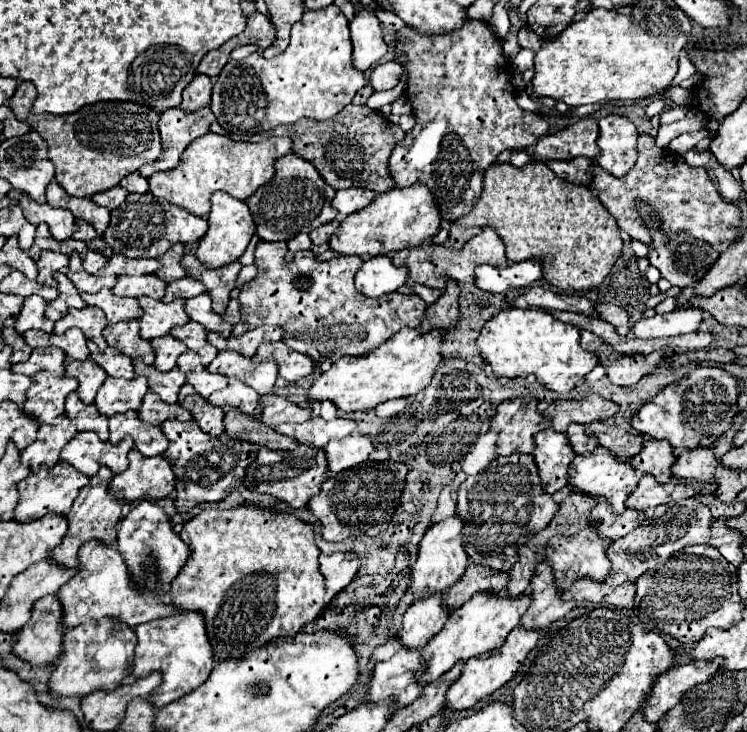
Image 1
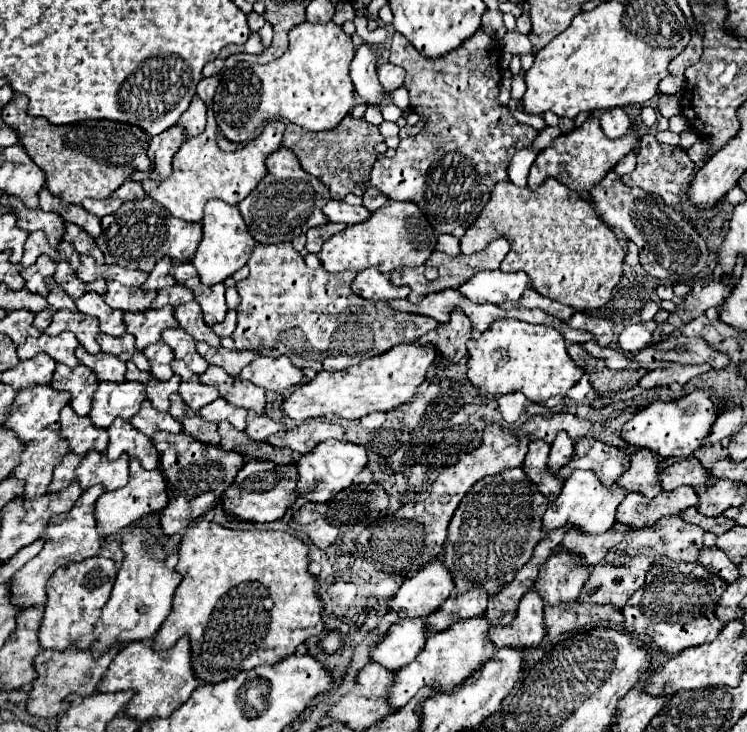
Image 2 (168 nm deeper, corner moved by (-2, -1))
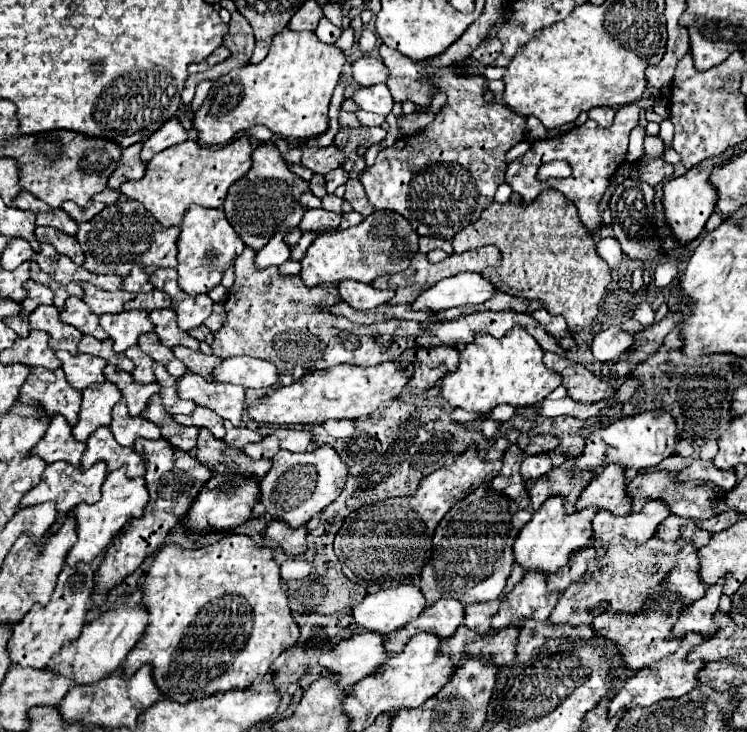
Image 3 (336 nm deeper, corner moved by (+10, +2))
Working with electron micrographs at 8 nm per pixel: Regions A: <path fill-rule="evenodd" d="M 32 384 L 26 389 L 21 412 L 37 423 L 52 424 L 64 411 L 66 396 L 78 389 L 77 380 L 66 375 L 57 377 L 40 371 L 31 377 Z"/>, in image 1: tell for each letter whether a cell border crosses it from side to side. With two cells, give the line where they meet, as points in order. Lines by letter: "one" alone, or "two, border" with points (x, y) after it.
A: one

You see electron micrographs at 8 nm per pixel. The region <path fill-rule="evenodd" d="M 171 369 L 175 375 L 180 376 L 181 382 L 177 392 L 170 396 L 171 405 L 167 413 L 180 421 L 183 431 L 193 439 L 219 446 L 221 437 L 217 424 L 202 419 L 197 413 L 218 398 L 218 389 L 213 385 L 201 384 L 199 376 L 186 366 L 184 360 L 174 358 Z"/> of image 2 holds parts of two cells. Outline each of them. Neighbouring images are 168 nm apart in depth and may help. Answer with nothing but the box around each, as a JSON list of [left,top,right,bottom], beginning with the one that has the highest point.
[[171,358,219,411],[167,392,221,446]]

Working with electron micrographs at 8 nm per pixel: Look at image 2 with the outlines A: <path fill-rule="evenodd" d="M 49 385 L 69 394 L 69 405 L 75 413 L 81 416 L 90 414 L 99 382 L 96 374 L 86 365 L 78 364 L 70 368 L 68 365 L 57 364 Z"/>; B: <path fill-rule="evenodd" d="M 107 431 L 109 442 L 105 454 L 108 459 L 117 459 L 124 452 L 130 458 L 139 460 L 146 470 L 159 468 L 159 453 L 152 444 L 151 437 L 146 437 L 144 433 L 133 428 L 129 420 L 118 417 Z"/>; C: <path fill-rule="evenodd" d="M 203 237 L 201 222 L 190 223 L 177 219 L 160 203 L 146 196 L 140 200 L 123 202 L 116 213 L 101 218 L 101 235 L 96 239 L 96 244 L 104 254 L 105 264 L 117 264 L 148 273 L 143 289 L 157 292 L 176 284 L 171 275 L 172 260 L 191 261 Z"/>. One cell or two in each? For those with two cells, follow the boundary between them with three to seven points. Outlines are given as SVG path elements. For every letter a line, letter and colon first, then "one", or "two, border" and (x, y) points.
A: one
B: one
C: two, border (171, 260), (166, 255), (164, 256), (153, 266), (150, 273)

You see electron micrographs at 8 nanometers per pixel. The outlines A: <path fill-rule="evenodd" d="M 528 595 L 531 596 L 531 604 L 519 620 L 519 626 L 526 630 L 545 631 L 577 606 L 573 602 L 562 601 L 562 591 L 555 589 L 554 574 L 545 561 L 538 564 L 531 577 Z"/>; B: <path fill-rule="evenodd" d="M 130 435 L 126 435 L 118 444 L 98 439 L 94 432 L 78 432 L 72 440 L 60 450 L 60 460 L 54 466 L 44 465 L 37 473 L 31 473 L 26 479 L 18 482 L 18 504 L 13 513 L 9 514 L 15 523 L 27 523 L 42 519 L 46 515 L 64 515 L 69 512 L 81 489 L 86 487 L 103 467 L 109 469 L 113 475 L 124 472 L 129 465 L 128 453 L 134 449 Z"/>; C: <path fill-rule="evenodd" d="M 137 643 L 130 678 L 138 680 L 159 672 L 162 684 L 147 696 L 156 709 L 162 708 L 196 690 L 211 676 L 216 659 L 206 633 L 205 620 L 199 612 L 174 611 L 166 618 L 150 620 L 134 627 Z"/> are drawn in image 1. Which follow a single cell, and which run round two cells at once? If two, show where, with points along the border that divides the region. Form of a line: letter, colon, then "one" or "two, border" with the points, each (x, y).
A: one
B: two, border (62, 463), (69, 463), (89, 478)
C: one

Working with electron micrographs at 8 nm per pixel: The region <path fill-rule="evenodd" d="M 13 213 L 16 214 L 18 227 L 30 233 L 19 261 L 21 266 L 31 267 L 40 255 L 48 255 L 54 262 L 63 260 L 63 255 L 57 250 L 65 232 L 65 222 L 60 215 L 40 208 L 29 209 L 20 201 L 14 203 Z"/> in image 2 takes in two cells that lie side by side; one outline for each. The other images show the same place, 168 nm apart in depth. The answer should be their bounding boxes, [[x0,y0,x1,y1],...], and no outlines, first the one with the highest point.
[[13,201,65,250],[19,232,63,267]]

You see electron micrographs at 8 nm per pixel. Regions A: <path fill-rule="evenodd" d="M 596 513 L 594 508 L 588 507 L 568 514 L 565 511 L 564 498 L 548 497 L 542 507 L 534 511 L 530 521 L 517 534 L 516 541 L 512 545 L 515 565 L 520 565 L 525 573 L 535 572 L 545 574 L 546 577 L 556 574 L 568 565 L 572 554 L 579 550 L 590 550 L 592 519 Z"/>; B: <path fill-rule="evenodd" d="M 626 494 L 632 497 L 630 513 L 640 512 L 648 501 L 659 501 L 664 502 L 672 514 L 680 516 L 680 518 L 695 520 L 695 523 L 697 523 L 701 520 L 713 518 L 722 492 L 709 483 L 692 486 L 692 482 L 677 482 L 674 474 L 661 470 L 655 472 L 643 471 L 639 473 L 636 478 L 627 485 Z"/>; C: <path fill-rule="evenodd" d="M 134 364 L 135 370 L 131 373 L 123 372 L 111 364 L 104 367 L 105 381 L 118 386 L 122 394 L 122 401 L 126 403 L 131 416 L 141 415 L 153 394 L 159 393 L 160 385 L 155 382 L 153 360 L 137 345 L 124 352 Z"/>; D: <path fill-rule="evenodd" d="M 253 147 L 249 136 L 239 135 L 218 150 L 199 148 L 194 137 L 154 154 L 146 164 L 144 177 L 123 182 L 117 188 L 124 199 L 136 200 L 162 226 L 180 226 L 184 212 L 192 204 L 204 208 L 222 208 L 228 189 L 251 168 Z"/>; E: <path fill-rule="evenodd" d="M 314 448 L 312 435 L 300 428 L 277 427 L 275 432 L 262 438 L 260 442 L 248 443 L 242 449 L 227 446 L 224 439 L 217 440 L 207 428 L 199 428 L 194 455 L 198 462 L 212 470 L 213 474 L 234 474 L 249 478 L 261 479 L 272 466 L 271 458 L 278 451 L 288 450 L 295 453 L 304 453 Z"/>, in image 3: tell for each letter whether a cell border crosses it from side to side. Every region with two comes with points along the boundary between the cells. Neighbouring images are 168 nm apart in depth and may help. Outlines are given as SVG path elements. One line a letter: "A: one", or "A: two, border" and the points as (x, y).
A: one
B: one
C: two, border (131, 373), (131, 377), (138, 383), (154, 381)
D: one
E: two, border (240, 449), (252, 458), (270, 459)

